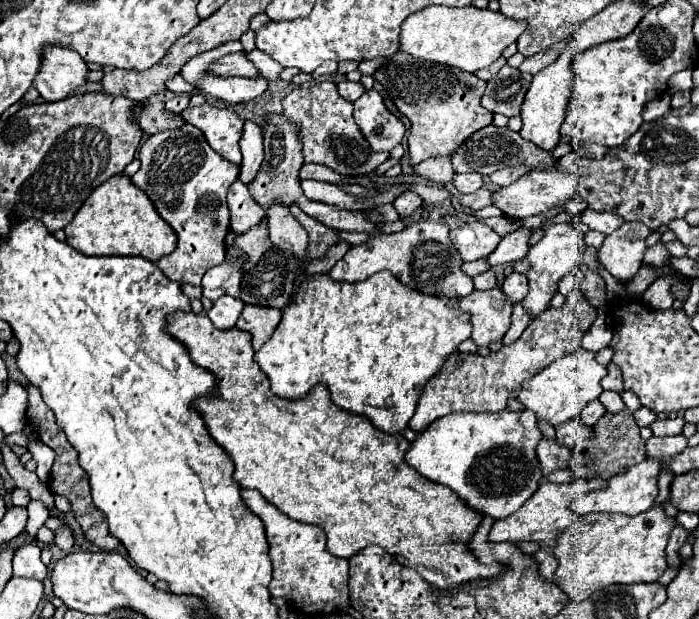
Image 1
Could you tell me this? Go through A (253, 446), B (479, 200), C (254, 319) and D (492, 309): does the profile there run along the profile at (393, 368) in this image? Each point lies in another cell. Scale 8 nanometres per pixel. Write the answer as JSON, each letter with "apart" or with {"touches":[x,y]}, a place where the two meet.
{"A":{"touches":[330,398]},"B":"apart","C":{"touches":[272,333]},"D":{"touches":[469,317]}}

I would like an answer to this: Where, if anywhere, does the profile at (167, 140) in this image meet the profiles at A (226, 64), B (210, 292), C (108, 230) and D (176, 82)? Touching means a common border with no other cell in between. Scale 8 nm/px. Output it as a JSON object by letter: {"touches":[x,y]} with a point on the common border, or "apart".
{"A":"apart","B":{"touches":[207,270]},"C":{"touches":[159,215]},"D":"apart"}

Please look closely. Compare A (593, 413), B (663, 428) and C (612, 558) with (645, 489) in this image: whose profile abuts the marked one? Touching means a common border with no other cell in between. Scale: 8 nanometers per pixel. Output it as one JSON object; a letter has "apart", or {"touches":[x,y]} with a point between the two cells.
{"A":"apart","B":"apart","C":{"touches":[635,514]}}

